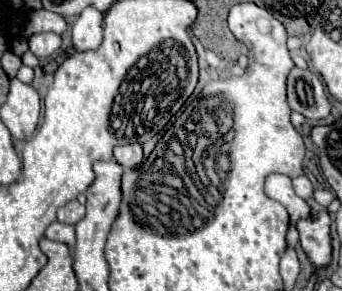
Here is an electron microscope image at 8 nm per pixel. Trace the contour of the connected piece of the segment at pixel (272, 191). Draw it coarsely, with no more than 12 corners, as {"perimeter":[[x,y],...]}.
{"perimeter":[[281,173],[265,181],[267,197],[279,201],[295,223],[309,217],[309,205]]}

